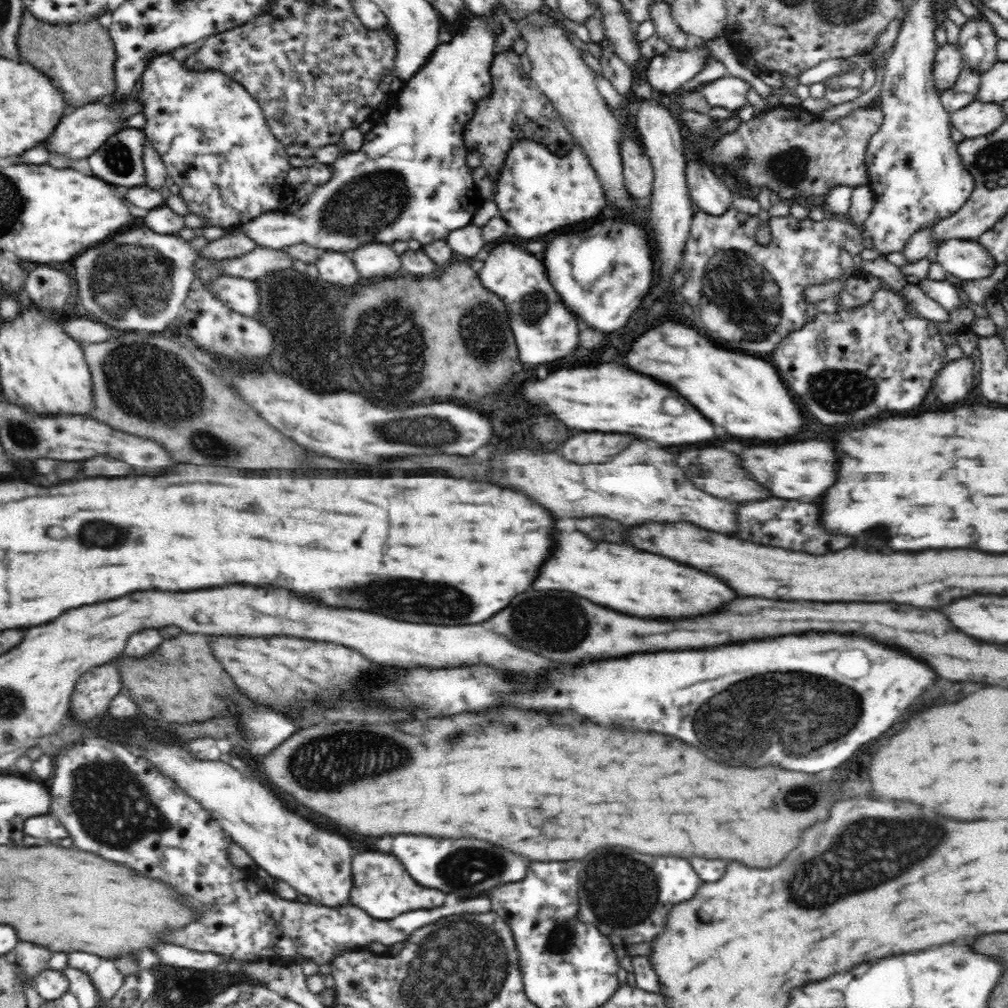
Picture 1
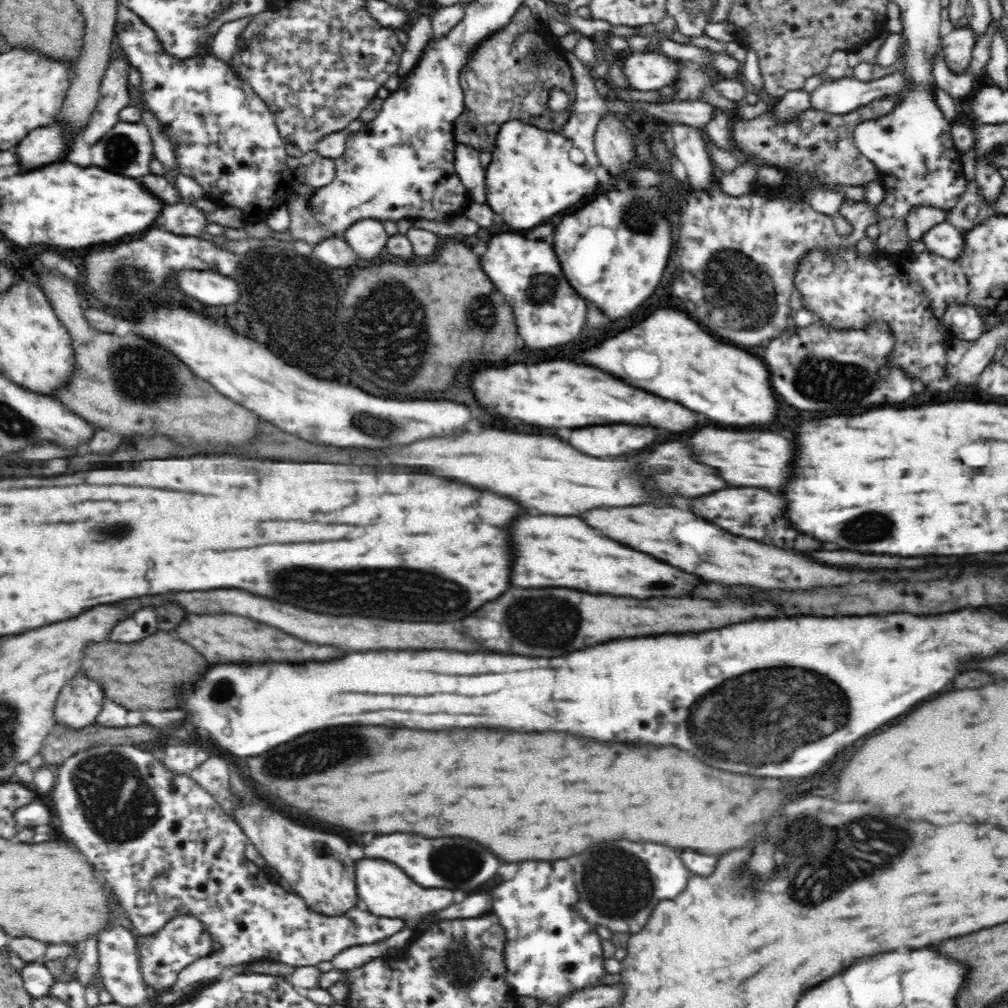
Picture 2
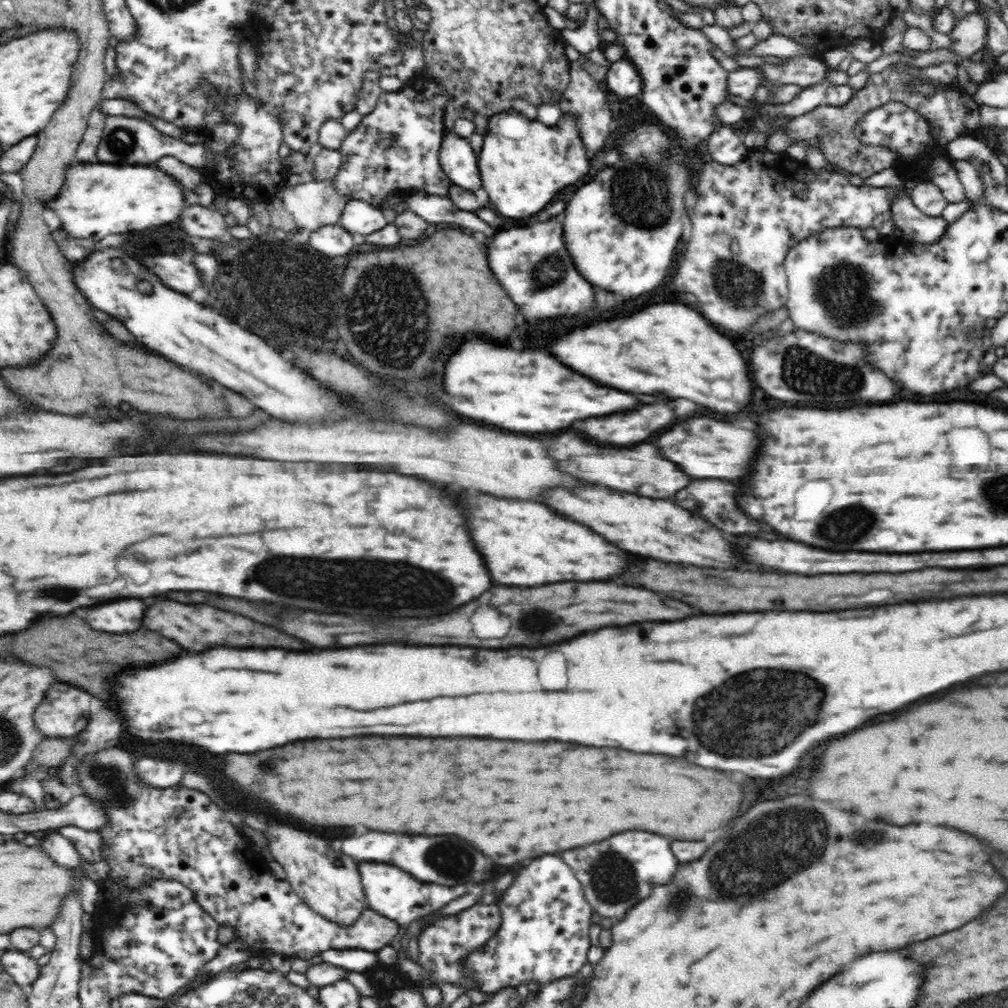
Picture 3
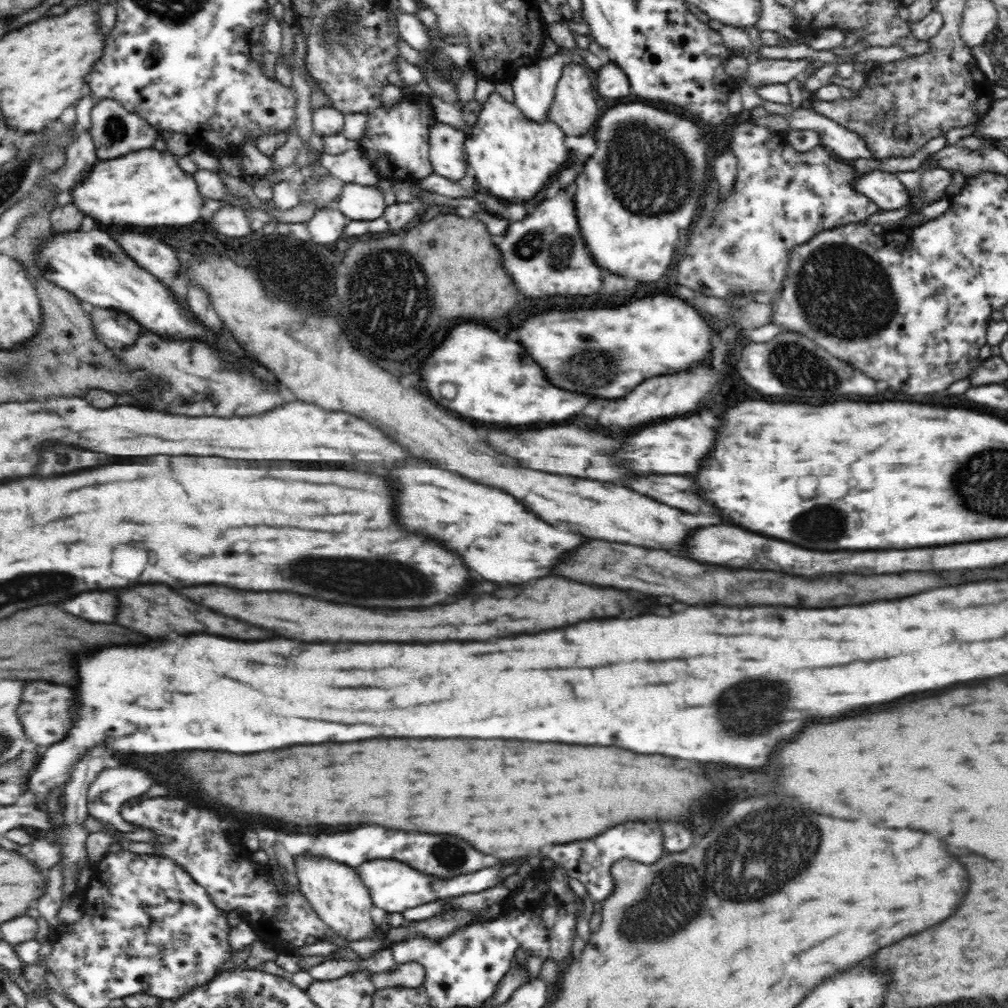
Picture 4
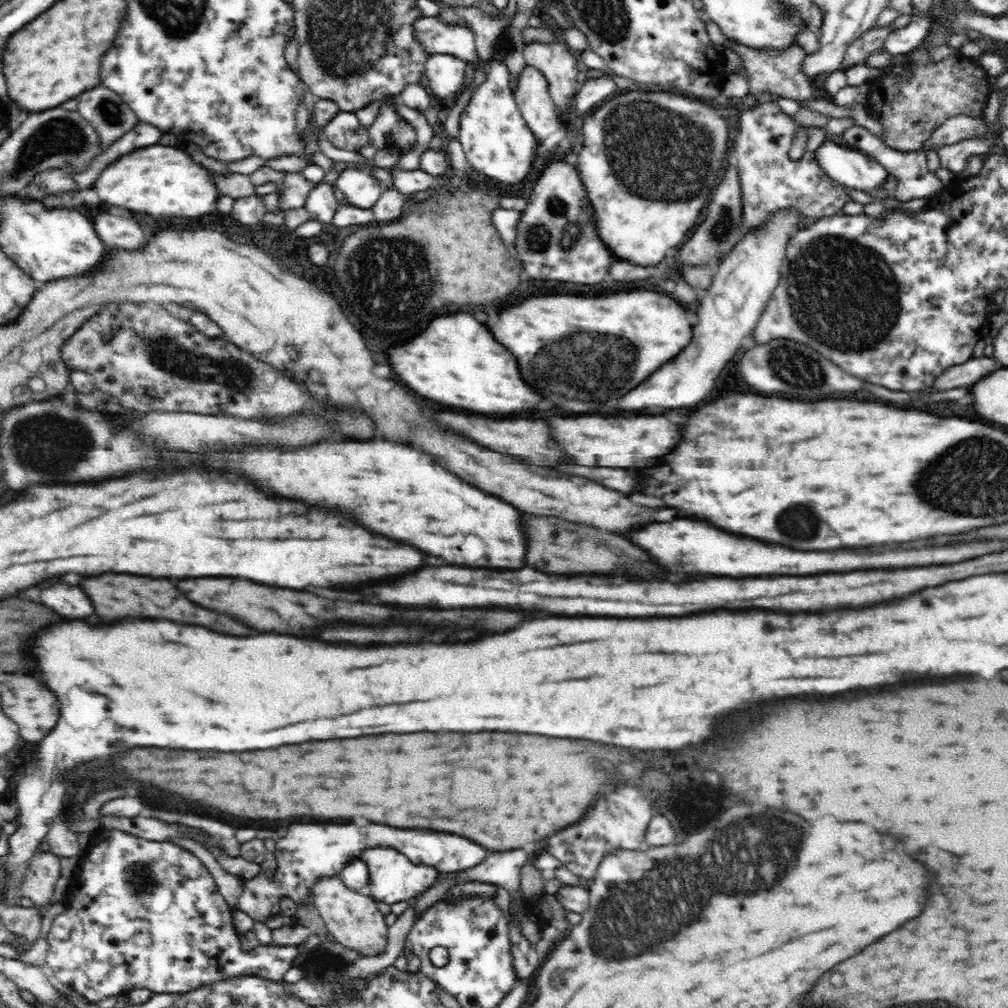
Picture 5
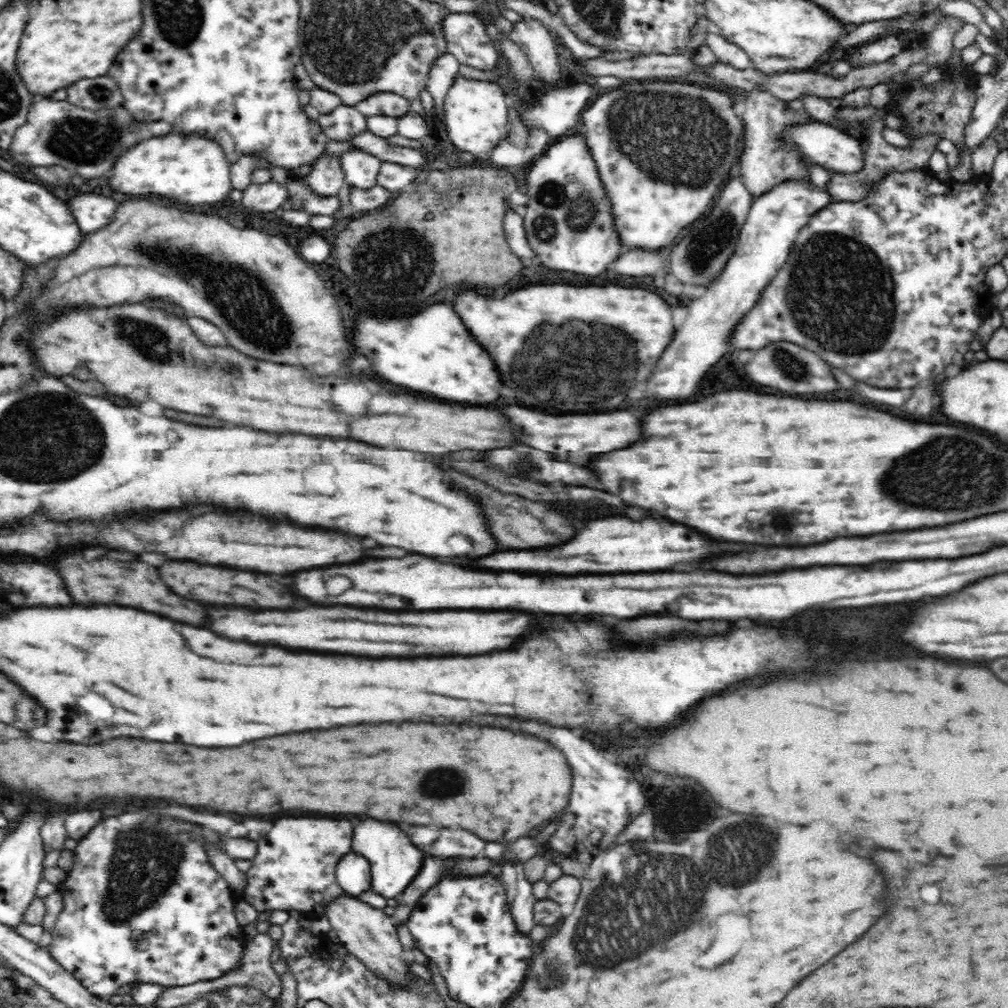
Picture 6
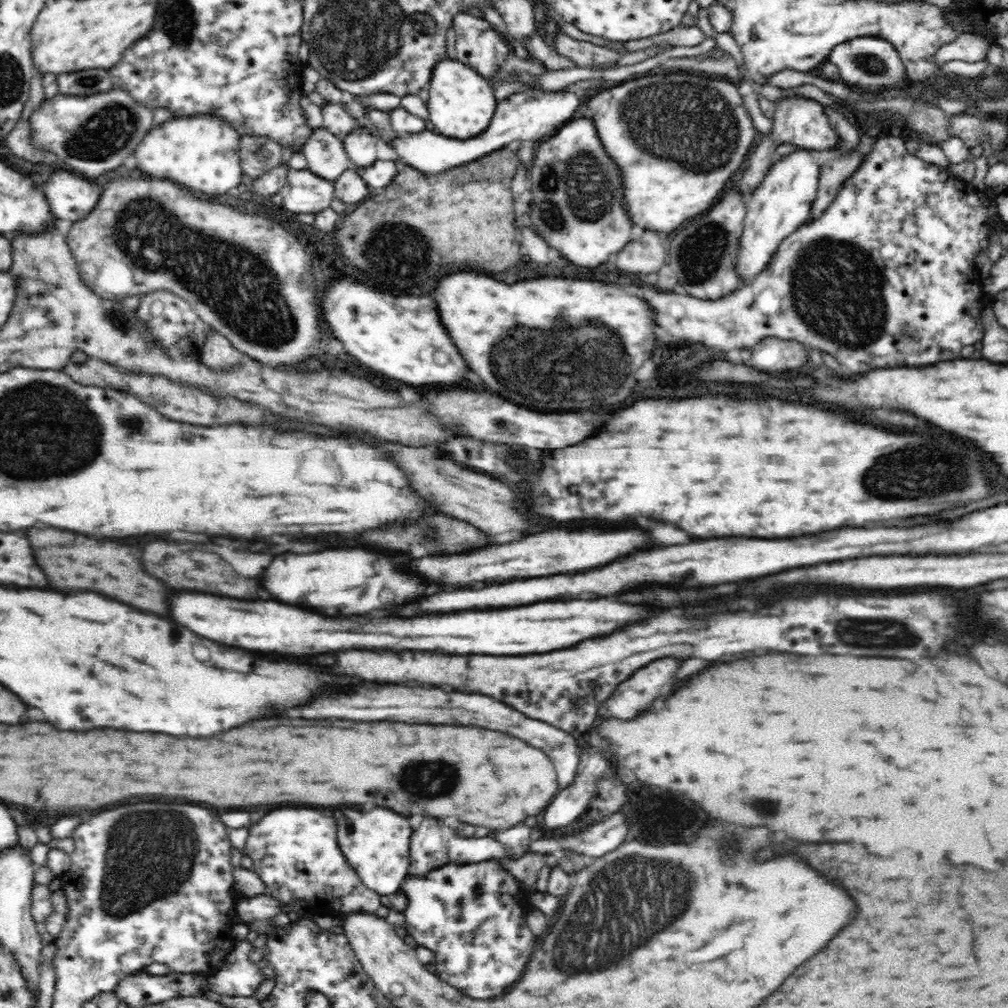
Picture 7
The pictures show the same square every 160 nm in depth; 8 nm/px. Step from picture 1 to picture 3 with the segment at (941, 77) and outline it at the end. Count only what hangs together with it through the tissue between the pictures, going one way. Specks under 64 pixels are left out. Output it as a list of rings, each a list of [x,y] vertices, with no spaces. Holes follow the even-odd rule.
[[[979,10],[964,14],[949,32],[952,38],[950,50],[960,58],[970,58],[985,47],[987,32],[988,20],[979,13]]]

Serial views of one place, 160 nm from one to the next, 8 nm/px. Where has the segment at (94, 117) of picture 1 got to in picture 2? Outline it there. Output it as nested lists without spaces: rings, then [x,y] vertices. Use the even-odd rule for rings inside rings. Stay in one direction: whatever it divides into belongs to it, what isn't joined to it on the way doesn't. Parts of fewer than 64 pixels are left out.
[[[54,127],[38,128],[30,132],[20,146],[15,148],[18,155],[18,164],[23,169],[38,168],[42,164],[50,164],[50,161],[58,163],[58,160],[65,160],[66,155],[62,155],[62,142],[58,138],[58,130]]]

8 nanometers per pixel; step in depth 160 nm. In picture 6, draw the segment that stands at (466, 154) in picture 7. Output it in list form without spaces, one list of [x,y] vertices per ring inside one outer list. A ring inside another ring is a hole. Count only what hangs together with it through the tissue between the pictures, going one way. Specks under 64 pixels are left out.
[[[576,83],[560,90],[550,90],[542,98],[536,98],[530,108],[524,110],[526,126],[544,130],[554,139],[565,135],[570,128],[579,127],[586,104],[596,96],[598,85]]]

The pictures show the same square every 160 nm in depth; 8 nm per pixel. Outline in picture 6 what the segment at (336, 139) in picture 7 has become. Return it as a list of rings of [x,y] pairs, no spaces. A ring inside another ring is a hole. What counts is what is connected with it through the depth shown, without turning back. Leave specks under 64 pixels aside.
[[[326,151],[311,165],[306,181],[312,192],[318,196],[337,196],[344,186],[345,174],[341,167],[340,157],[328,155]]]

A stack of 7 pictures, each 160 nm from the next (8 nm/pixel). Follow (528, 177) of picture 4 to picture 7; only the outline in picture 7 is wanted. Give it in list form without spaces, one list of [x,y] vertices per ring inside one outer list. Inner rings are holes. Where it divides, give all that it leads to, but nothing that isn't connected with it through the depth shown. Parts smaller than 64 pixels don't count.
[[[446,57],[438,60],[431,69],[430,76],[430,122],[434,124],[434,130],[448,137],[460,137],[466,140],[467,137],[478,136],[494,116],[497,106],[494,97],[494,88],[486,77],[478,74],[469,65],[464,64],[456,58]]]

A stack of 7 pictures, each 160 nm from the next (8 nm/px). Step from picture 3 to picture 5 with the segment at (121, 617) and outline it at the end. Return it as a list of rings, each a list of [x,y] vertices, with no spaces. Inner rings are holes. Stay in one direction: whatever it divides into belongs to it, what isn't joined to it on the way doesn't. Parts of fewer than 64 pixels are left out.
[[[68,584],[42,588],[40,602],[44,602],[48,608],[56,610],[62,616],[90,616],[94,612],[94,608],[90,608],[90,600],[82,596],[82,588]]]

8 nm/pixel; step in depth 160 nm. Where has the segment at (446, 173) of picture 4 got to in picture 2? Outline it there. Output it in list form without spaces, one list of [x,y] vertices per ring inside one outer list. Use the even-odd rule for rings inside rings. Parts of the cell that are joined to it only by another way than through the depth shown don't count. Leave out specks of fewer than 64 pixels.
[[[457,143],[454,150],[454,169],[468,189],[471,201],[486,203],[485,169],[480,165],[480,152],[466,144]]]

